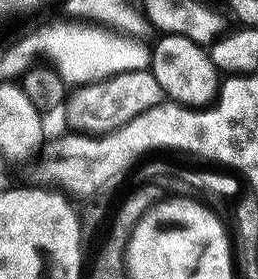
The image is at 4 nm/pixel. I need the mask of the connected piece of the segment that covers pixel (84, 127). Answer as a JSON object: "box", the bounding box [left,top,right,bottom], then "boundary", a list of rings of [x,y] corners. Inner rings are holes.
{"box":[63,70,166,134],"boundary":[[[135,70],[108,76],[105,80],[97,80],[93,84],[82,84],[68,93],[63,105],[65,120],[72,131],[77,134],[104,134],[113,132],[119,126],[131,122],[143,110],[154,108],[166,99],[163,86],[153,77],[152,71]]]}

